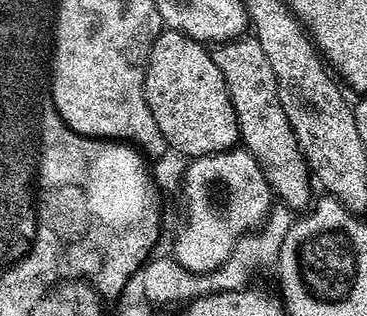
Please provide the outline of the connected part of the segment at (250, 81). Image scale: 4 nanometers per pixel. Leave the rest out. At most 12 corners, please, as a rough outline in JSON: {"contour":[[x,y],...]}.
{"contour":[[246,35],[218,44],[240,142],[274,196],[312,204],[273,66]]}

